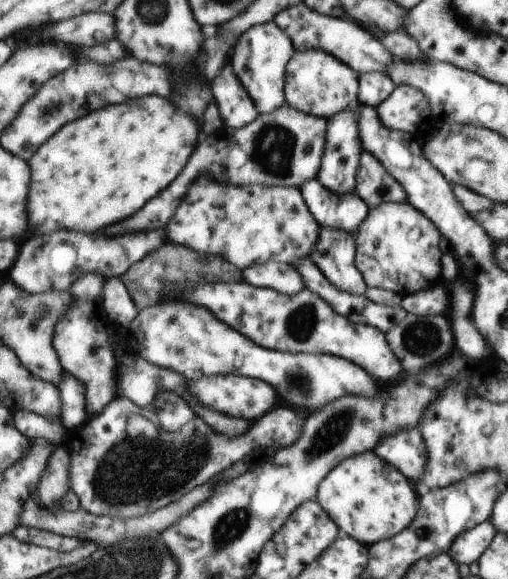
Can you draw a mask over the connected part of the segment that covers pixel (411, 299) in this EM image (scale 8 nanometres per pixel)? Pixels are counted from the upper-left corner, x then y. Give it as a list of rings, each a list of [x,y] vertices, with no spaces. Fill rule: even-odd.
[[[427,289],[402,296],[401,306],[415,315],[439,315],[447,309],[445,289]]]

